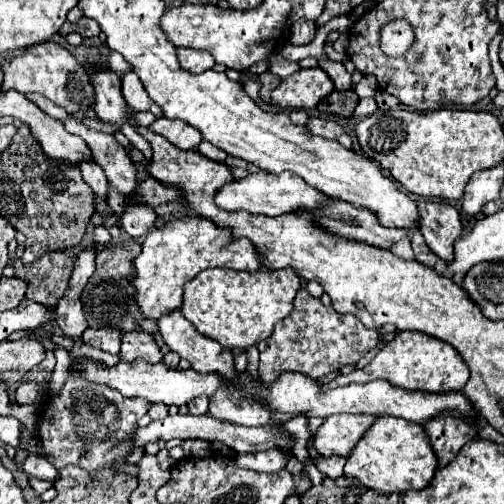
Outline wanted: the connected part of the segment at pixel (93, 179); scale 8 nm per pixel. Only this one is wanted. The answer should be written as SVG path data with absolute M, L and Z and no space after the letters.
M84 161L84 165L78 165L78 169L82 171L82 177L84 177L84 181L94 189L94 193L96 193L96 201L94 201L94 205L96 205L96 209L98 211L104 211L106 207L108 207L108 203L106 203L106 189L108 189L108 181L106 181L106 175L104 175L104 171L102 171L102 167L98 165L98 163L94 163L94 161Z

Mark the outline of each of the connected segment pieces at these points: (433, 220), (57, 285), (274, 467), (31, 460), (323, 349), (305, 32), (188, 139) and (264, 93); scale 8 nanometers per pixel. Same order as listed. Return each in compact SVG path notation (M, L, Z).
M418 201L420 211L420 231L428 247L442 259L452 261L452 245L456 237L462 237L460 213L444 201Z
M52 251L30 265L24 265L20 259L16 259L12 265L16 271L14 277L28 281L26 297L46 307L54 307L68 287L74 261L76 257L66 251Z
M270 449L262 453L248 453L248 455L238 455L236 465L242 469L252 469L252 471L262 471L262 473L276 473L286 465L288 457L280 453L280 449Z
M30 455L22 461L22 469L24 473L28 473L30 477L38 477L38 479L46 479L46 481L56 481L58 479L58 471L56 467L46 459L46 457L38 457L38 455Z
M302 287L294 299L294 309L288 317L276 323L274 333L258 343L260 369L258 377L264 385L276 381L282 371L298 371L306 377L320 379L344 365L358 363L368 351L378 345L378 331L366 329L354 315L340 315L332 307L326 307L320 299L310 297L308 289Z
M296 21L296 25L292 25L292 33L290 33L290 41L294 45L306 45L314 39L316 35L316 27L314 21Z
M156 119L150 129L158 135L164 135L172 145L180 147L180 149L196 149L198 143L202 141L200 137L200 131L190 127L188 123L184 121L172 121L172 119Z
M266 71L266 73L260 75L260 85L262 85L260 97L262 97L266 103L270 103L270 93L278 87L278 83L280 83L280 79L278 79L274 73L270 73L270 71Z

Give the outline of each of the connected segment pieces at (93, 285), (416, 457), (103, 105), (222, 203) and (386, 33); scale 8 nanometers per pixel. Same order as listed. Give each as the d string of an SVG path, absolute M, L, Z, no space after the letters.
M124 239L124 241L114 241L108 243L102 251L96 253L96 271L88 279L84 293L82 293L82 305L84 305L84 315L88 319L90 327L114 327L118 331L146 331L146 333L156 333L158 325L152 319L144 319L136 301L134 301L134 289L130 287L130 275L132 271L132 261L140 253L140 243L134 239Z
M382 415L376 417L372 429L368 429L368 433L348 455L344 475L356 477L368 489L404 495L410 489L426 489L432 483L436 469L436 453L432 453L432 445L424 433L424 427L406 419Z
M100 69L100 73L90 75L94 87L94 111L104 123L122 125L126 123L128 105L120 91L120 77L116 73L108 73L108 69Z
M258 171L248 175L246 179L234 181L224 185L218 193L216 193L216 205L220 209L228 209L228 211L236 211L236 209L244 209L248 213L260 213L260 215L268 215L268 217L278 217L278 215L286 215L286 213L294 213L298 209L320 209L328 203L328 197L324 193L320 193L318 189L312 189L304 179L300 179L296 173L268 173L268 171Z
M396 19L388 23L382 29L382 39L380 39L382 51L390 57L400 57L404 55L410 45L412 45L412 27L404 19Z

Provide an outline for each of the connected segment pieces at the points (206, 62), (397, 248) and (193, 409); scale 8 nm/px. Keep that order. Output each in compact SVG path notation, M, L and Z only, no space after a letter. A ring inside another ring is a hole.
M178 49L178 63L184 71L190 73L204 73L214 67L214 57L206 51L194 51L194 49Z
M406 237L404 241L398 241L396 245L392 245L390 251L394 255L402 257L402 259L414 259L414 253L412 253L412 247L410 247L410 237Z
M196 397L188 403L188 409L192 415L204 415L208 413L208 403L210 403L210 397Z

